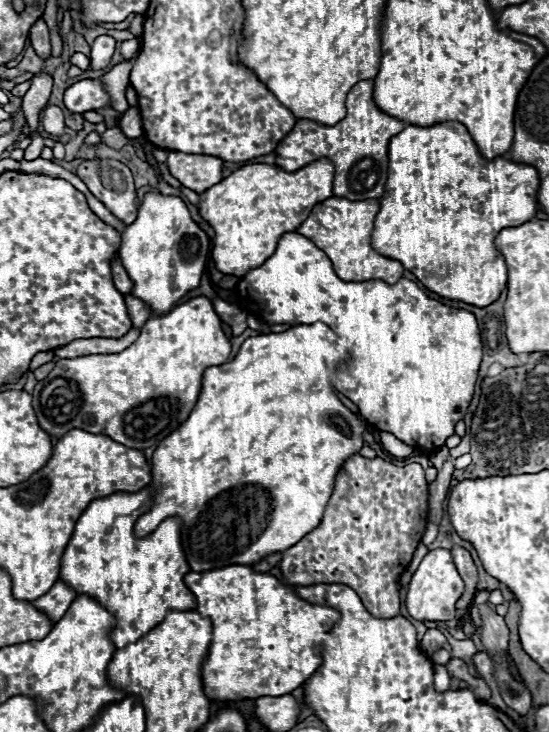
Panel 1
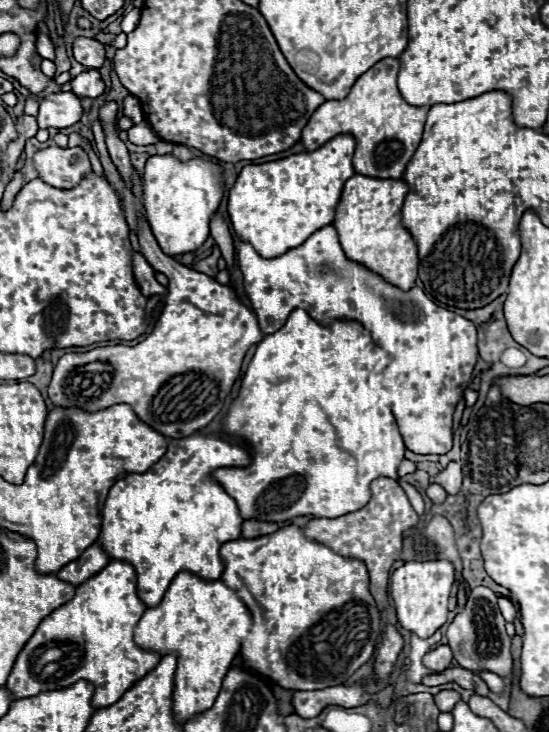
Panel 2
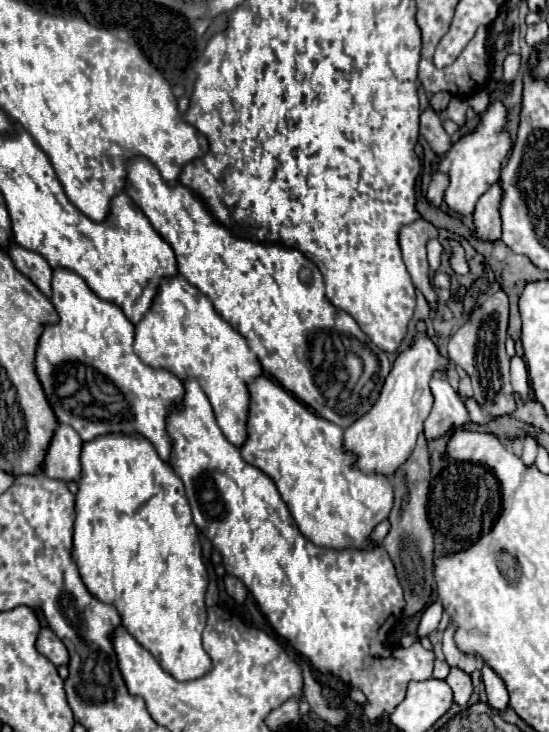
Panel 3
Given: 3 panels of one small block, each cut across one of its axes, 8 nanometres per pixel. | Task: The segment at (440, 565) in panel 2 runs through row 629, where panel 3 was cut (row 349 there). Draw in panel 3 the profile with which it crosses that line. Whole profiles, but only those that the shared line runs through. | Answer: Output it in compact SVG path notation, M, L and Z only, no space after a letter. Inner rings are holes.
M420 320L416 324L412 344L394 360L378 402L368 414L358 418L344 432L344 448L358 456L356 464L362 472L380 472L392 476L392 472L406 462L432 408L430 380L436 372L446 374L448 368L450 360L440 354L438 346L426 334L426 322Z

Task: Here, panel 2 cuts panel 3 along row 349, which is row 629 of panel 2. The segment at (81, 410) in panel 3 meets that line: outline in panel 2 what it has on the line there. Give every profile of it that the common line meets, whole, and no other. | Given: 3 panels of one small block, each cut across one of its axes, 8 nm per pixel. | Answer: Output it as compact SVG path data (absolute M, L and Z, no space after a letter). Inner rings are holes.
M120 560L108 562L104 570L76 588L76 596L70 602L42 620L18 654L4 688L12 700L20 700L22 696L36 696L50 688L66 688L74 680L90 680L94 684L94 708L114 704L160 662L160 654L142 650L132 640L134 626L144 610L146 606L136 594L134 568Z

